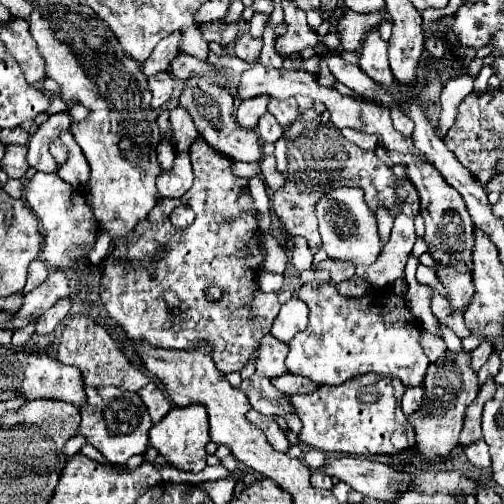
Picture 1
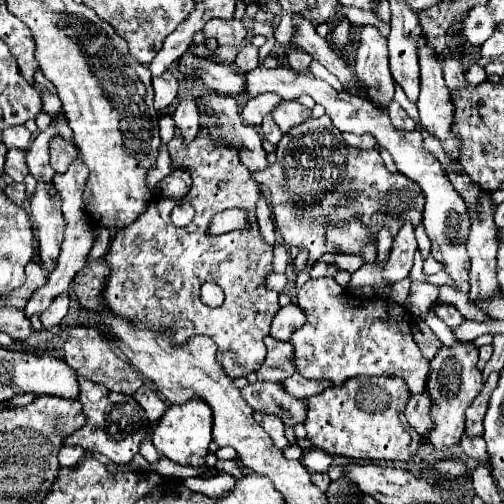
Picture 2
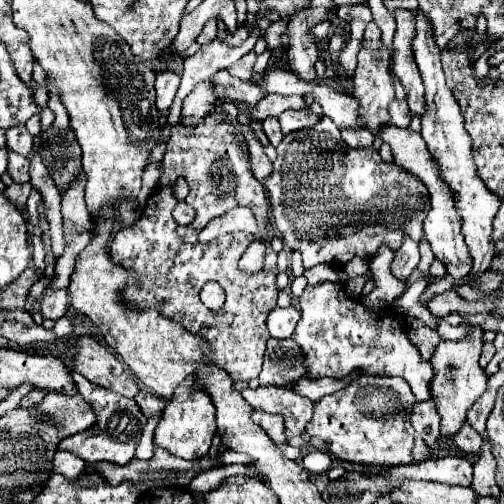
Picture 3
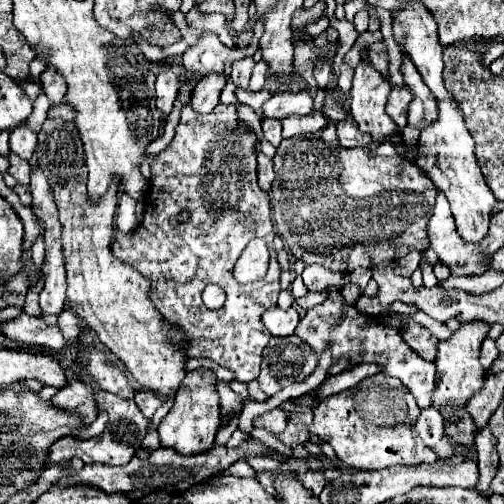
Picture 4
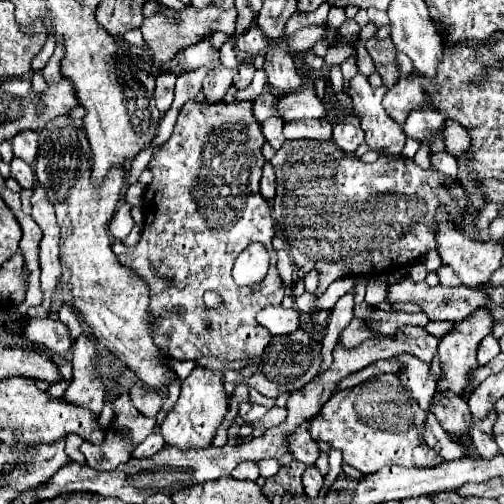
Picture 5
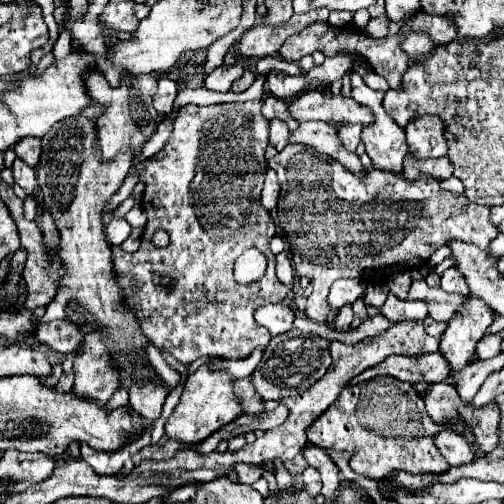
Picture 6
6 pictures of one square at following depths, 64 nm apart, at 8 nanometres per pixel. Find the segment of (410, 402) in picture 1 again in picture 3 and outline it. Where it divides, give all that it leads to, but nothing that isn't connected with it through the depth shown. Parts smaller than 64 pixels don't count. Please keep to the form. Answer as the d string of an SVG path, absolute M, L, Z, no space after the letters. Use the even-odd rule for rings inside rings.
M418 402L410 412L410 424L430 448L440 448L440 416L434 402Z

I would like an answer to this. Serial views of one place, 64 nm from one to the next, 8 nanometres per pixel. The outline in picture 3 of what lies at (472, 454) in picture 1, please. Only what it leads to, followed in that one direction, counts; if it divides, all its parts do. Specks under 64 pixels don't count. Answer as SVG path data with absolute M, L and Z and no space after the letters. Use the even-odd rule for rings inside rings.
M468 422L462 424L460 432L456 432L456 438L452 438L452 440L460 450L464 450L468 454L478 454L480 446L482 446L482 436Z

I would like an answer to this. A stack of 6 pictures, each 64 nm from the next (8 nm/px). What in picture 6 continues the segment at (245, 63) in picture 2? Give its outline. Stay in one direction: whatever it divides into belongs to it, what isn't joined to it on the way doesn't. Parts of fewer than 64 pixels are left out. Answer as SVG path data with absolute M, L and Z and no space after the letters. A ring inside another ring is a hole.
M246 70L246 74L240 78L240 80L236 80L236 82L232 82L232 86L230 86L230 92L244 92L250 84L254 82L254 74L250 72L250 70Z

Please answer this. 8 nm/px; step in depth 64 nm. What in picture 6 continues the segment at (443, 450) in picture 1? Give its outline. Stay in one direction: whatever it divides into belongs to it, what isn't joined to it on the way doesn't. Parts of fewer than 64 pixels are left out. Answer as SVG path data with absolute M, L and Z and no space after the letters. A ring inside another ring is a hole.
M468 296L468 304L456 312L448 322L440 340L442 356L452 364L452 370L460 370L476 356L476 344L494 322L494 310L478 296Z

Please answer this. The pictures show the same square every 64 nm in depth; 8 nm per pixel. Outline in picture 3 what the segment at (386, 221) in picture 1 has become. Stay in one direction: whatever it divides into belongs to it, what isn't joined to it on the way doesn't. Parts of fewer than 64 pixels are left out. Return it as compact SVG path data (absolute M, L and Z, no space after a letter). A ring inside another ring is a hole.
M384 246L382 252L378 252L378 256L370 260L370 272L372 272L372 278L376 282L376 288L368 296L360 298L360 302L364 306L368 306L368 310L382 310L382 308L392 306L392 302L396 298L400 298L402 292L406 290L406 282L398 280L390 272L392 254L394 252Z

